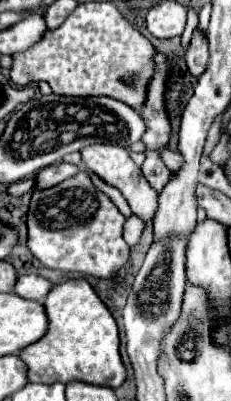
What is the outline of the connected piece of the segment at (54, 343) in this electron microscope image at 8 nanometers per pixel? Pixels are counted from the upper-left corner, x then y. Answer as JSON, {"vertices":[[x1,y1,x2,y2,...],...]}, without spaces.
{"vertices":[[68,279,56,285,48,293,44,307,50,321,48,333,20,351,20,359,28,365,28,381,46,385,58,381,82,381,90,385,126,381,126,367,120,359,118,325,86,279]]}

